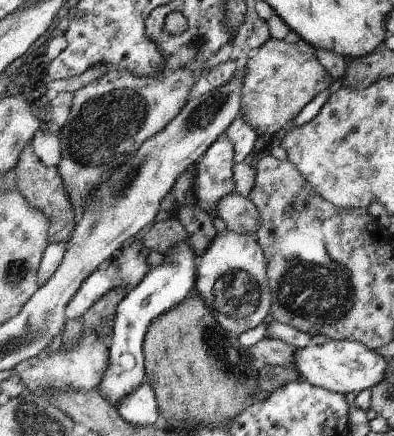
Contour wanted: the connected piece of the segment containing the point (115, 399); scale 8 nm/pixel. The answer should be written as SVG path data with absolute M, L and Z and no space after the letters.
M182 241L165 256L165 262L151 270L136 289L125 294L122 302L117 306L109 346L110 366L99 386L99 393L113 407L117 407L122 399L131 395L145 382L143 342L146 333L164 312L186 299L188 292L195 286L197 261L198 259L189 247L189 241Z

